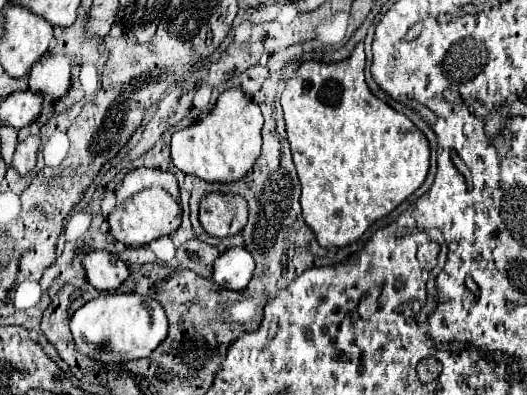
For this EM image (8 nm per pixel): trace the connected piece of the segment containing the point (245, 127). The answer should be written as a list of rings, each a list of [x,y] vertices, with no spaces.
[[[230,88],[222,92],[216,106],[192,126],[172,134],[172,162],[184,174],[194,174],[202,180],[238,180],[242,178],[260,156],[260,130],[262,114],[242,90]]]

